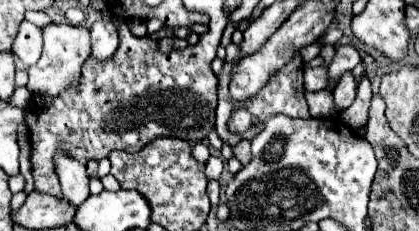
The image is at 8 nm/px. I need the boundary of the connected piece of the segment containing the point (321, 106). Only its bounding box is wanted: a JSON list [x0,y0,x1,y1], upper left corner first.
[305,90,339,118]

